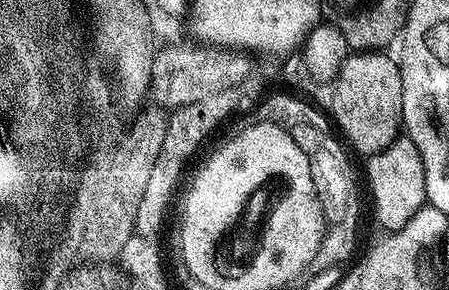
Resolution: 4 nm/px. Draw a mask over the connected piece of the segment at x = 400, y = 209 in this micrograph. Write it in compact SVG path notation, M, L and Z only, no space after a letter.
M406 134L400 135L385 150L370 157L367 164L367 184L371 187L371 200L375 203L375 216L384 233L401 231L414 215L427 204L425 190L425 166L421 162L421 150Z

